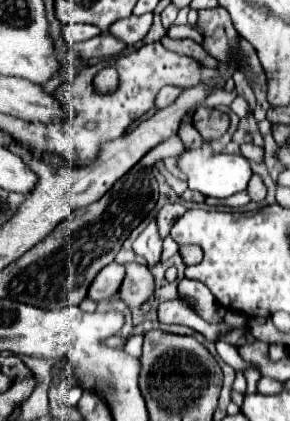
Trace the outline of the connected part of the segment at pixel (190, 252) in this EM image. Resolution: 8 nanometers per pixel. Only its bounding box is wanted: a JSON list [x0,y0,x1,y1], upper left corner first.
[179,244,203,266]

